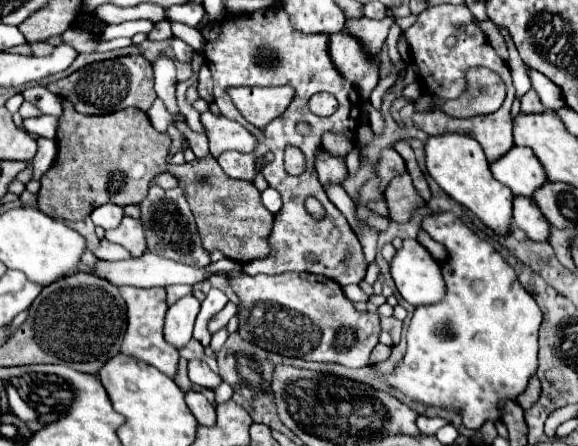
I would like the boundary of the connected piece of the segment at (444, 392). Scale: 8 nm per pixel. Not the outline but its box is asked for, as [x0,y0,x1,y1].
[384,212,542,430]

